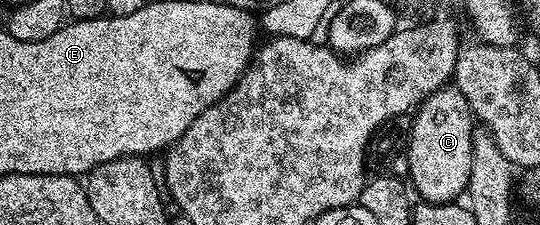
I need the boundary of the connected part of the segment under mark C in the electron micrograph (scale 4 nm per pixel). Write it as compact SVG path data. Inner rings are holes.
M441 87L435 93L430 93L428 97L423 98L423 104L414 110L413 120L411 123L411 136L409 144L405 150L407 158L409 159L409 171L407 177L409 178L409 185L416 194L420 193L422 200L429 205L446 205L448 203L455 203L460 200L467 192L467 184L469 183L470 171L473 164L473 137L477 128L477 122L472 114L469 103L465 99L465 95L461 95L461 91L454 87Z

